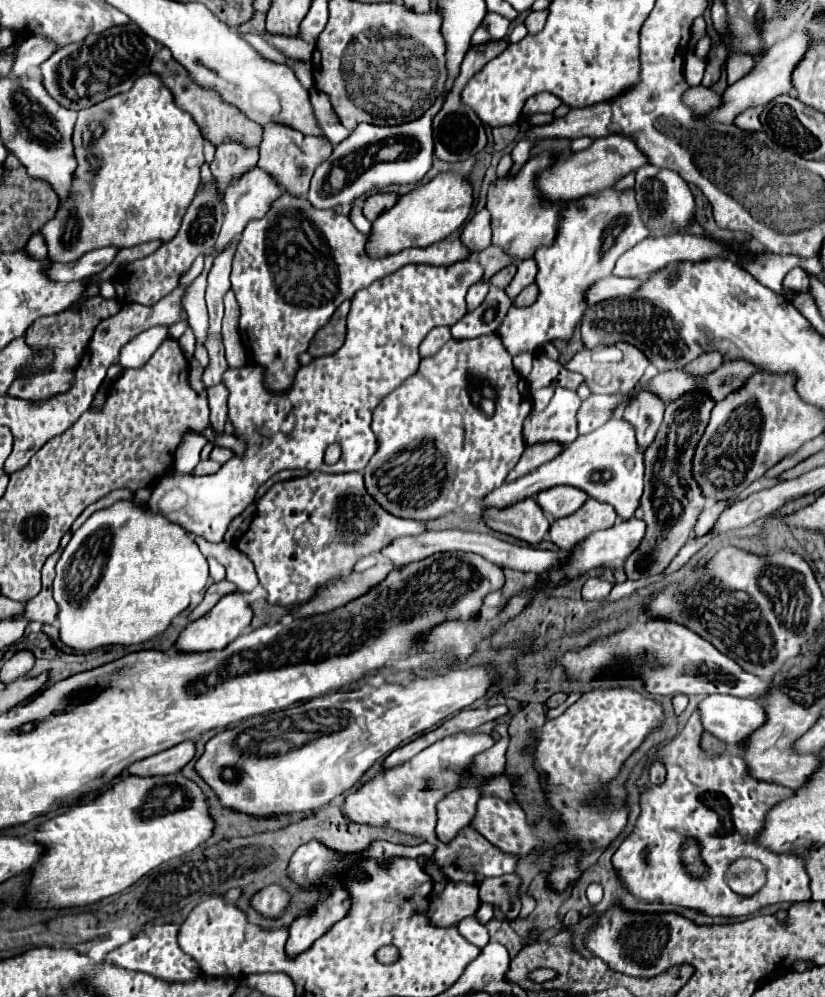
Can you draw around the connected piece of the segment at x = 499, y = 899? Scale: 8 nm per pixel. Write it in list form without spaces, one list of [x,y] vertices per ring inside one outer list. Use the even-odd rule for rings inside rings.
[[[516,873],[490,877],[480,885],[480,901],[496,905],[508,919],[516,919],[522,909],[520,877]]]

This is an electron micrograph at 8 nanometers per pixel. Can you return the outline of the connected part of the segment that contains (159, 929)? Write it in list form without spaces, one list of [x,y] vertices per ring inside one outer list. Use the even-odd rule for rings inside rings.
[[[176,925],[148,927],[142,933],[138,933],[134,939],[130,939],[126,945],[110,951],[106,959],[112,961],[114,965],[124,967],[124,969],[144,971],[144,973],[148,973],[152,977],[158,977],[162,981],[190,981],[190,979],[200,975],[200,969],[198,969],[196,961],[178,947],[176,935],[178,935],[178,927]]]

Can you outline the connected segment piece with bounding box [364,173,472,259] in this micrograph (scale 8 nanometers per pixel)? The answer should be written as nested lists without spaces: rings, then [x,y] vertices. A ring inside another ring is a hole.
[[[442,173],[434,177],[430,183],[406,193],[398,199],[398,203],[382,213],[378,221],[372,223],[372,231],[368,233],[366,255],[370,259],[382,259],[394,255],[402,249],[410,247],[430,247],[438,241],[444,241],[448,235],[458,231],[470,215],[472,207],[472,187],[464,177],[454,173]]]

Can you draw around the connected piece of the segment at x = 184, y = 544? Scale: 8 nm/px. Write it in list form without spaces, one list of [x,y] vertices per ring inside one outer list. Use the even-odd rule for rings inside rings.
[[[132,499],[116,501],[112,507],[100,509],[90,515],[88,521],[78,531],[74,531],[56,565],[54,599],[60,605],[60,639],[68,647],[84,653],[114,643],[134,645],[148,641],[154,635],[160,635],[172,623],[172,619],[190,605],[192,595],[200,593],[206,587],[206,579],[206,557],[178,523],[172,523],[158,511],[150,509],[148,503],[136,503]],[[96,563],[100,569],[98,581],[90,583],[92,587],[88,587],[86,591],[86,581],[94,573]]]

